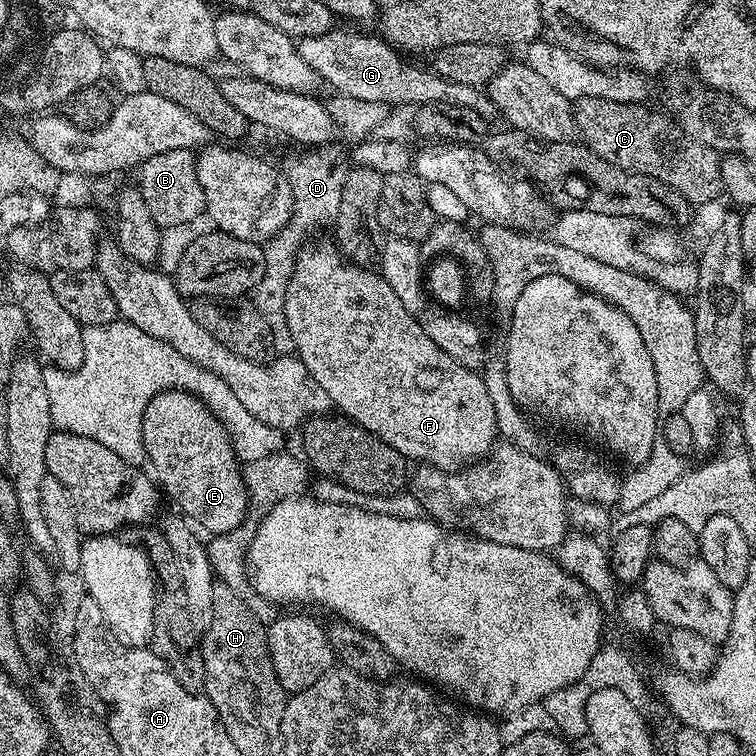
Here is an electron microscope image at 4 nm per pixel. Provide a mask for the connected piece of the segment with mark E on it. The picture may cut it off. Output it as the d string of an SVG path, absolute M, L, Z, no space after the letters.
M183 390L160 392L144 412L142 426L144 439L144 454L147 463L152 463L151 471L154 479L162 489L163 495L168 496L177 504L179 511L197 529L212 536L224 536L230 530L239 528L248 516L248 480L240 473L241 461L236 458L236 449L232 447L232 439L224 428L224 424L196 396Z

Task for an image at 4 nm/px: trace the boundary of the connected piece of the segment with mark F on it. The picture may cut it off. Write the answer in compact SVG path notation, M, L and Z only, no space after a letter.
M335 247L311 248L301 253L296 269L292 272L284 313L288 332L292 335L295 355L304 363L306 370L310 370L314 382L318 382L318 386L327 394L329 405L333 409L337 408L341 417L351 420L360 428L365 428L370 434L374 434L379 440L398 450L398 454L402 454L409 462L419 462L421 465L437 468L443 472L458 472L485 459L497 447L498 433L494 406L490 402L490 393L486 391L483 375L479 371L454 362L454 358L450 358L446 350L438 350L438 346L430 342L430 338L424 332L423 323L413 313L408 312L406 306L402 306L398 294L394 294L393 281L384 279L379 271L371 267L353 264L351 260L342 258Z

